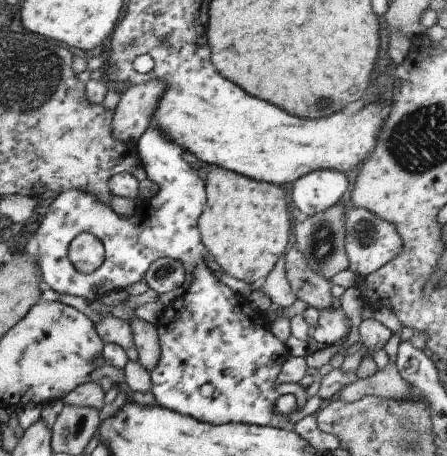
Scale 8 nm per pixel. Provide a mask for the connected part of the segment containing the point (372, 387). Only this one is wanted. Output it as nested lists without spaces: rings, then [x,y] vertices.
[[[396,362],[378,370],[373,376],[358,378],[340,390],[340,400],[355,402],[364,396],[381,396],[389,399],[412,399],[417,397],[413,386],[402,379]]]

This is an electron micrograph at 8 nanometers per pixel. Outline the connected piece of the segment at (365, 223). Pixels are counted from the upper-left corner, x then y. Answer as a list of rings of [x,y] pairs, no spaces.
[[[349,205],[344,218],[346,230],[346,254],[349,258],[349,269],[358,276],[368,276],[375,270],[394,260],[402,252],[402,236],[398,234],[398,228],[382,218],[378,218],[374,212],[366,208]]]

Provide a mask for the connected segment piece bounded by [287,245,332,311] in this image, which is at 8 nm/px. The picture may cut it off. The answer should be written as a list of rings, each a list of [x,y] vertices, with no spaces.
[[[294,245],[287,260],[287,275],[302,302],[316,310],[328,310],[332,306],[332,283],[324,276],[310,270],[304,254]]]

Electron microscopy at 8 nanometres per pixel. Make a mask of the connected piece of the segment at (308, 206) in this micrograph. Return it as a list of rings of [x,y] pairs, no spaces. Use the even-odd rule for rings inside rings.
[[[320,169],[301,176],[289,191],[293,206],[312,216],[343,202],[350,187],[348,178],[341,172]]]

